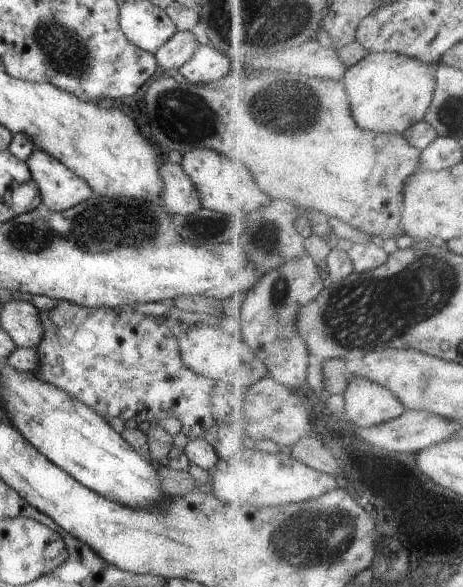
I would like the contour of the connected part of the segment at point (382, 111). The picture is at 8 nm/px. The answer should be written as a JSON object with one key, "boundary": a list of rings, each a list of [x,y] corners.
{"boundary":[[[400,52],[370,53],[346,74],[346,85],[352,100],[352,109],[358,123],[370,131],[405,134],[412,126],[424,121],[432,110],[438,89],[439,63],[428,63]]]}

